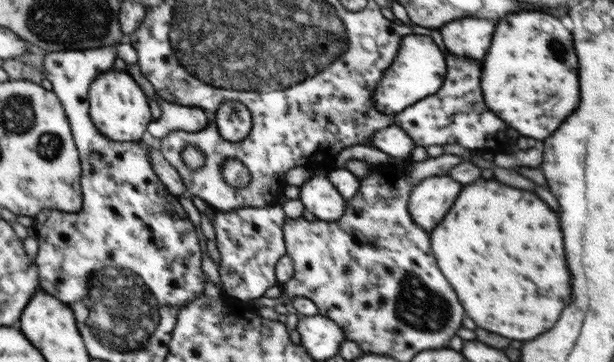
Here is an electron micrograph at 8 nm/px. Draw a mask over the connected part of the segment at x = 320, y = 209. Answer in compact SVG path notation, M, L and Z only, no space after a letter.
M313 175L300 188L300 201L319 220L334 222L342 218L346 200L324 175Z

